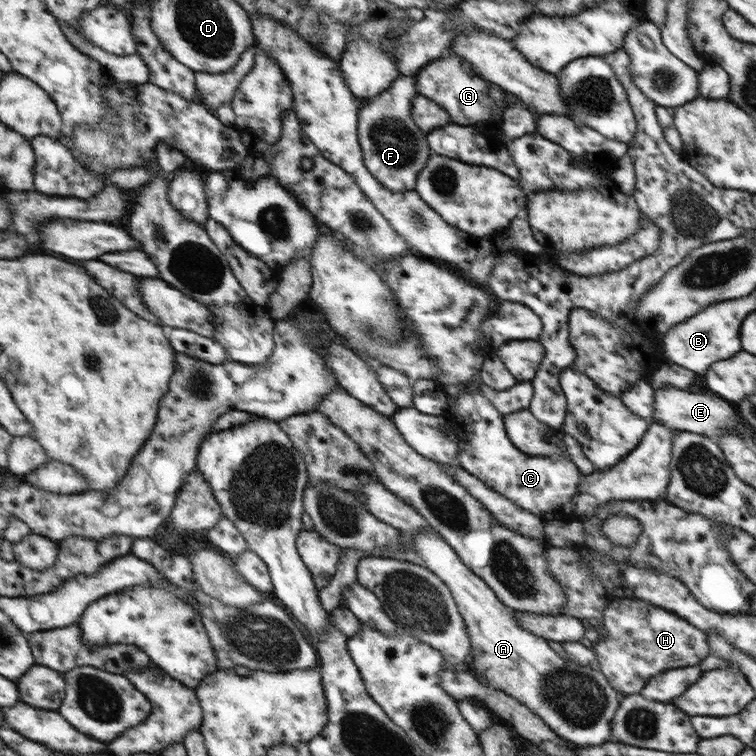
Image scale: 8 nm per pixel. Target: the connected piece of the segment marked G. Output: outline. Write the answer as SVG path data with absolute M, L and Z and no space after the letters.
M449 54L423 66L415 75L418 94L439 103L451 115L452 122L468 126L495 117L495 110L513 100L510 95L494 82L478 75L474 67L458 54Z

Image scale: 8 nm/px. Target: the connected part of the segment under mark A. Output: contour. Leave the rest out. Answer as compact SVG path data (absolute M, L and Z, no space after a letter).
M422 531L414 535L414 547L425 567L439 579L443 579L449 587L459 613L465 619L466 629L470 635L472 656L468 660L471 671L479 675L485 683L515 698L520 704L527 706L534 714L538 714L550 725L551 729L574 746L587 747L614 741L612 720L619 710L620 693L607 681L605 674L582 666L574 661L566 661L560 657L544 638L532 634L530 630L515 618L515 613L495 594L483 578L472 570L459 557L458 552L436 531Z

